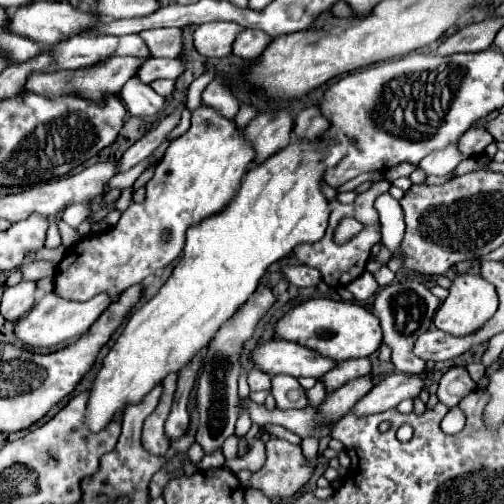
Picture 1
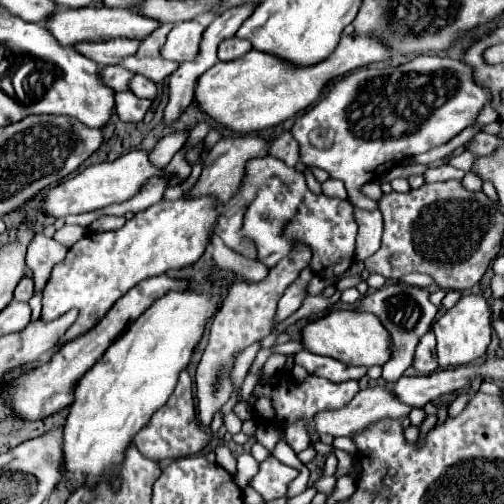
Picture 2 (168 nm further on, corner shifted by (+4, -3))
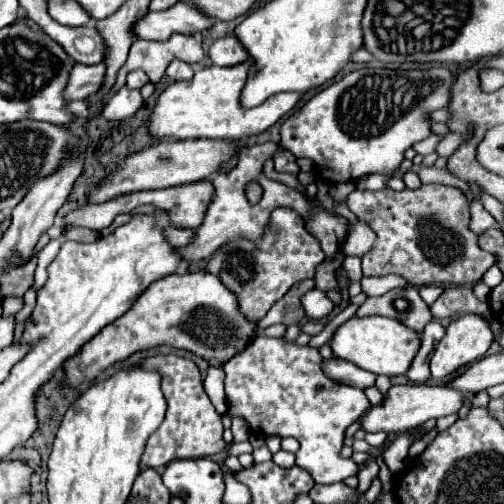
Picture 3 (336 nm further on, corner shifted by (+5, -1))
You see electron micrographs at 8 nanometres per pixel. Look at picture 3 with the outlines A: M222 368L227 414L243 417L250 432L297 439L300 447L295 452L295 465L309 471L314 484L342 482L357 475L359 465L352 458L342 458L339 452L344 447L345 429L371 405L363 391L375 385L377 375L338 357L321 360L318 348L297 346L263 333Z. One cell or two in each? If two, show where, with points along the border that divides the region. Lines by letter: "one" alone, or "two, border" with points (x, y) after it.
A: two, border (321, 360), (321, 370), (326, 376), (337, 382), (357, 386), (363, 390)

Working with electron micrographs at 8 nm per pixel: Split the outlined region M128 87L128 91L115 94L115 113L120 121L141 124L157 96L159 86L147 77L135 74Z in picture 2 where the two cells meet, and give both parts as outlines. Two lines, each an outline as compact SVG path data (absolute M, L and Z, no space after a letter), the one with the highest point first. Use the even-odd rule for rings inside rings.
M135 74L134 78L130 79L128 87L131 93L134 93L136 97L151 100L154 100L159 90L157 84L154 84L154 82L147 77L143 77L143 75L139 74Z
M130 90L115 94L115 113L123 122L142 123L153 100L136 97Z

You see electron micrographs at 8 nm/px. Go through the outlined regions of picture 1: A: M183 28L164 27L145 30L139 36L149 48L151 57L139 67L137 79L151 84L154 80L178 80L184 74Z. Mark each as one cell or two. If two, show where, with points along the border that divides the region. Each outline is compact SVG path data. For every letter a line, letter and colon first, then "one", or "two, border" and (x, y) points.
A: two, border (151, 57), (166, 57), (181, 58)

